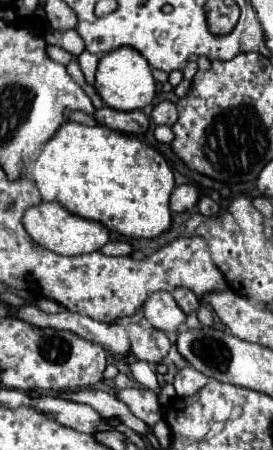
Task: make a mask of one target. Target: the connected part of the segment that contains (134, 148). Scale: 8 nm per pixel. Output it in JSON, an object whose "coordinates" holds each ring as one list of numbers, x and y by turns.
{"coordinates":[[75,121,65,123,53,139,49,139,37,161,33,163,33,179,43,201,57,201,73,215,101,223,105,229,115,231,129,239,157,239,173,225,169,197,175,189,173,173,167,161,149,145,129,135,121,135,109,127,87,127]]}

